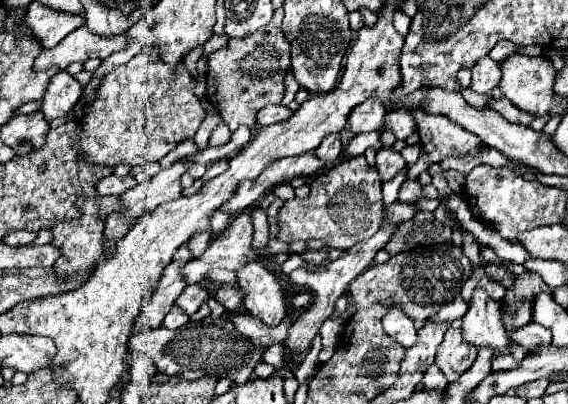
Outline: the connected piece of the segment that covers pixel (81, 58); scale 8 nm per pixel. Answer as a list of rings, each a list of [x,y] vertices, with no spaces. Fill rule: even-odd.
[[[87,26],[75,28],[65,40],[53,48],[45,48],[35,58],[35,70],[47,70],[57,66],[65,70],[71,62],[85,62],[87,58],[107,58],[113,52],[119,52],[127,46],[129,34],[121,32],[117,36],[97,36],[89,32]]]

